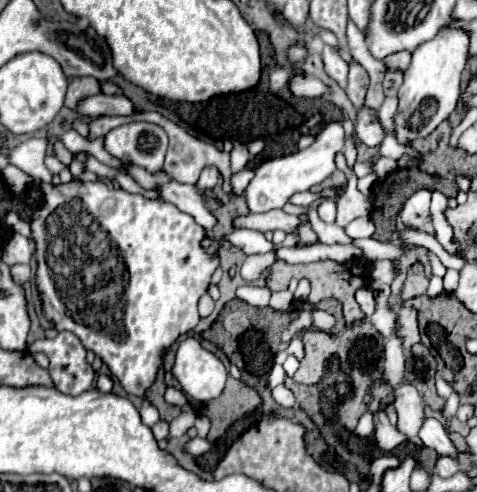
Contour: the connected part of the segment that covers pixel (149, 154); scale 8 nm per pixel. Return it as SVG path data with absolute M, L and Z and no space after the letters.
M129 122L109 132L103 148L123 164L159 172L167 152L167 132L149 122Z

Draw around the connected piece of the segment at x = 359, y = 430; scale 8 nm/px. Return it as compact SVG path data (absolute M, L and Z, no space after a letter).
M369 412L369 420L359 420L359 424L357 424L357 428L353 430L353 434L359 436L359 438L369 438L371 432L373 432L373 422L371 422L371 418L373 418L373 414Z

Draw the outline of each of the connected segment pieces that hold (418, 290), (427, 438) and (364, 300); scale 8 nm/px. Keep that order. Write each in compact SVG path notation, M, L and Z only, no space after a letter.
M415 262L413 264L413 274L407 274L407 278L405 278L401 298L407 300L407 298L423 296L423 294L427 294L427 286L429 286L429 278L425 276L421 262Z
M435 418L425 420L425 428L421 428L419 438L421 438L423 446L435 450L437 456L449 456L449 458L457 458L459 456L457 454L457 448L451 444L449 434L445 432L443 424L439 420L435 420Z
M363 288L363 290L357 292L357 302L359 302L359 306L361 306L361 310L363 310L363 314L365 314L367 318L373 316L373 312L377 310L375 296L373 296L373 292L371 292L369 288Z

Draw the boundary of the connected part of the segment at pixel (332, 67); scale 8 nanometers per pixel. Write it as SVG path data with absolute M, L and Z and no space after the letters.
M325 46L323 50L323 62L325 62L325 70L327 74L341 86L347 88L347 74L349 74L349 66L347 62L329 46Z

